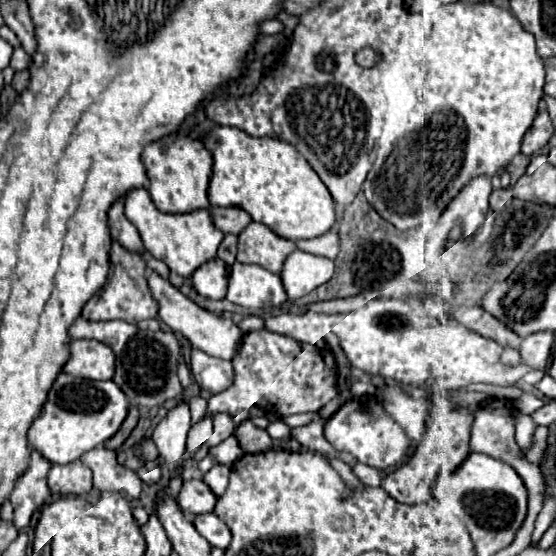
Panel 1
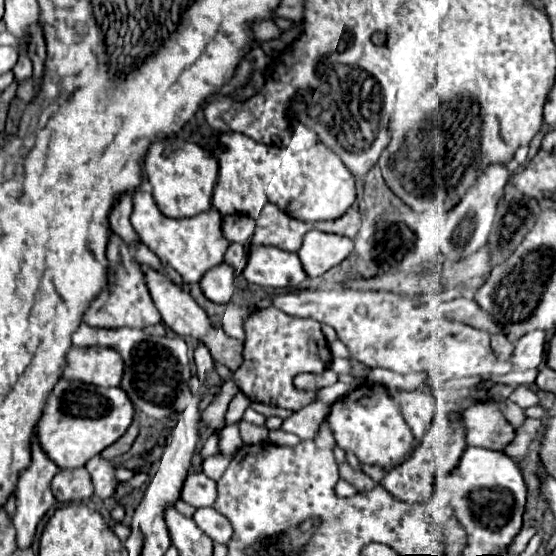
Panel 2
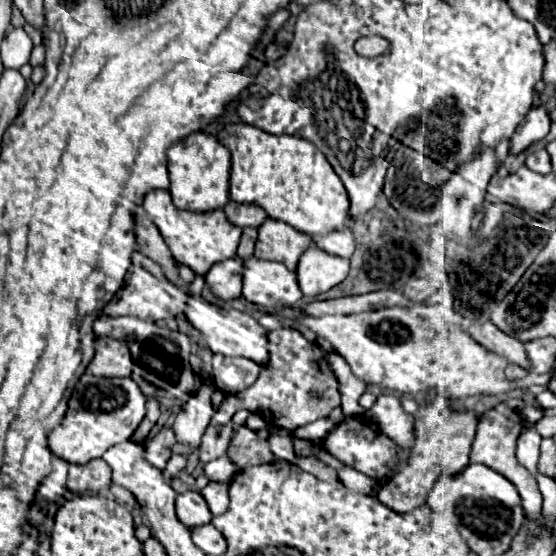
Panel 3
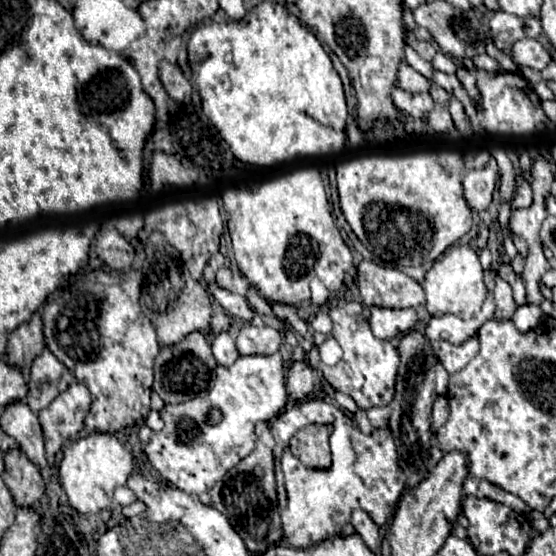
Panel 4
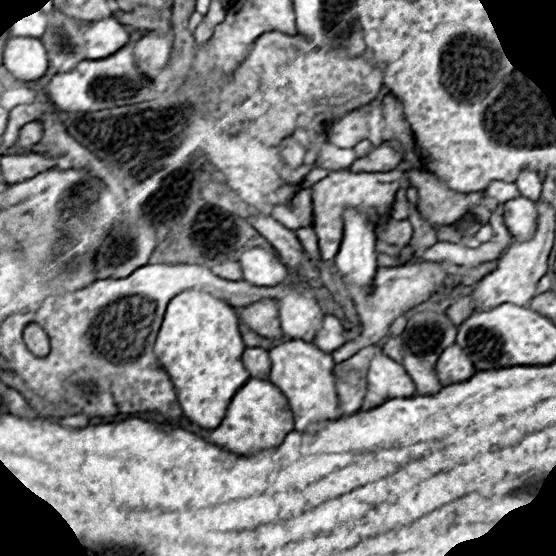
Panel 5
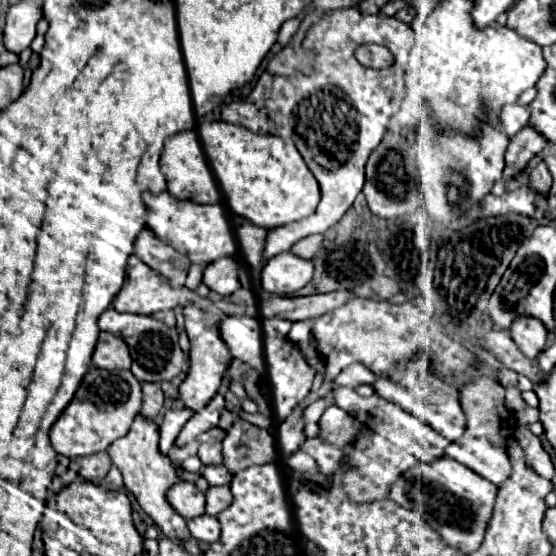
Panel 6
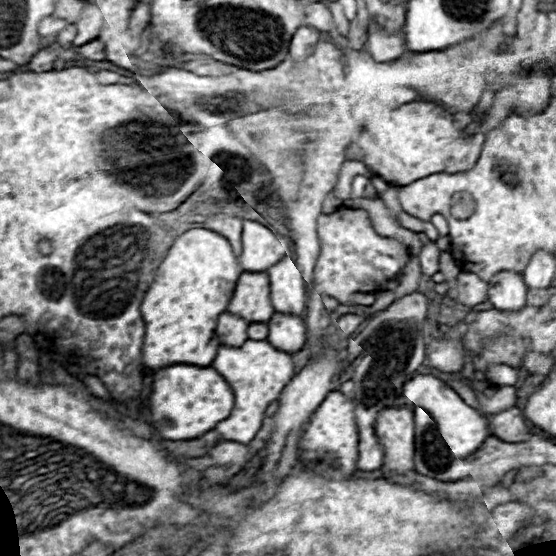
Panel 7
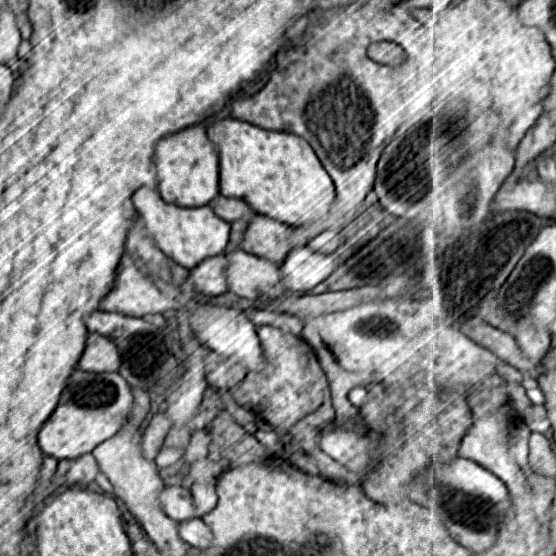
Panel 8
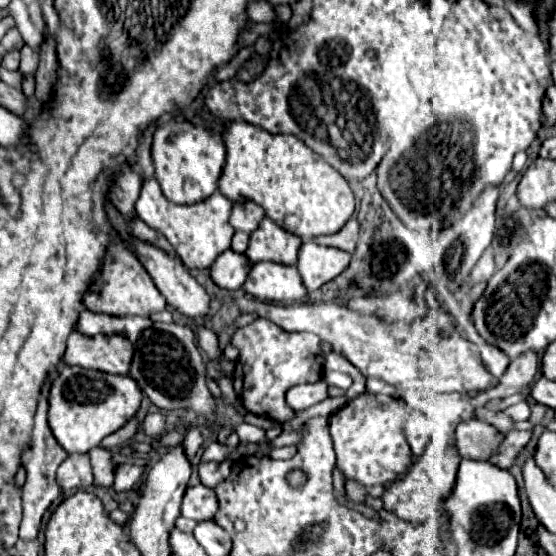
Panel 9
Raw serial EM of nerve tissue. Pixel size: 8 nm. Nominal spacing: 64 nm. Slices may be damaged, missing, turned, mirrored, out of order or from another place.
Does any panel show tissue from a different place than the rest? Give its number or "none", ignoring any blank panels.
4

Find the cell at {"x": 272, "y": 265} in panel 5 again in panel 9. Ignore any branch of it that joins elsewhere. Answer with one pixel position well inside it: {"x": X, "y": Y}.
{"x": 318, "y": 265}

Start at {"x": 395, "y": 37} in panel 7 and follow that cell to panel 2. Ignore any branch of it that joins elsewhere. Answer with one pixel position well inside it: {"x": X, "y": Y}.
{"x": 486, "y": 426}

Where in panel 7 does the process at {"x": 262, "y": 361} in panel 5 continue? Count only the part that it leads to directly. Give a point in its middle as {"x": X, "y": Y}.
{"x": 231, "y": 328}

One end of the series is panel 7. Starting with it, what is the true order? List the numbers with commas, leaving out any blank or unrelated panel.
7, 9, 2, 1, 3, 8, 6, 5

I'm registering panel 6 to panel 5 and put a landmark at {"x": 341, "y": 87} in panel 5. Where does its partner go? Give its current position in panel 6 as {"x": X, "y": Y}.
{"x": 370, "y": 451}

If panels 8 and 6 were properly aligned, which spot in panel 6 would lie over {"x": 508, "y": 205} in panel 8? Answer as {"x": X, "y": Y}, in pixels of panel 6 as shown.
{"x": 499, "y": 207}

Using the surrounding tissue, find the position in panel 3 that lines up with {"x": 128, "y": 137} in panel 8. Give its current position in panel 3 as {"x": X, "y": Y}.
{"x": 138, "y": 142}

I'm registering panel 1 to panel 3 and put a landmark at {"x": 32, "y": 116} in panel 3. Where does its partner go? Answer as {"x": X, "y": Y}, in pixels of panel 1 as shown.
{"x": 12, "y": 118}

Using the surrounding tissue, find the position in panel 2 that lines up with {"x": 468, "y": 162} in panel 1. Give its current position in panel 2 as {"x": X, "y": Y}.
{"x": 483, "y": 141}

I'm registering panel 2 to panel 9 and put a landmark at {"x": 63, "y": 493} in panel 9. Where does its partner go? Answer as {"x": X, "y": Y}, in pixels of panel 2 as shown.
{"x": 58, "y": 507}

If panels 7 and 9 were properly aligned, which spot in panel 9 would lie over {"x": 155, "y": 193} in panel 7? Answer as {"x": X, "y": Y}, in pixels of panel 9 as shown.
{"x": 398, "y": 173}

